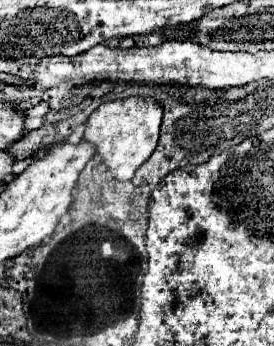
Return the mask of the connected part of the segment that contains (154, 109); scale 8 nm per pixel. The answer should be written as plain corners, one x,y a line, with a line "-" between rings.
127,98
101,104
87,120
83,140
97,148
97,158
107,166
109,176
117,180
131,180
135,170
153,154
159,128
163,120
163,106
153,98

